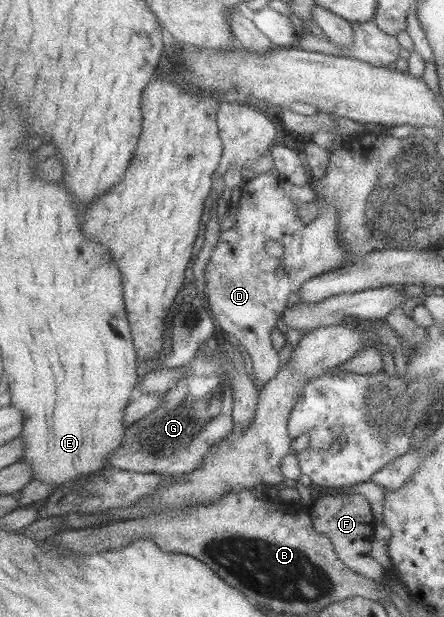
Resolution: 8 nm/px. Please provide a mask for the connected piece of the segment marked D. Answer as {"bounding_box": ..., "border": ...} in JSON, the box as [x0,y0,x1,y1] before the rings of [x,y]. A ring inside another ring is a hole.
{"bounding_box":[200,172,353,385],"border":[[[271,172],[254,174],[251,178],[245,179],[240,187],[234,221],[233,224],[227,223],[222,226],[221,231],[218,232],[218,240],[204,267],[204,286],[200,295],[204,297],[203,305],[208,308],[208,312],[214,319],[218,336],[232,339],[238,345],[242,345],[252,360],[254,376],[260,384],[264,385],[279,371],[280,361],[277,351],[271,346],[271,338],[276,335],[275,323],[286,307],[288,295],[298,291],[307,279],[338,269],[353,258],[336,237],[335,209],[329,203],[325,203],[321,197],[317,197],[310,184],[298,187],[286,182],[280,175],[274,176]],[[308,202],[319,203],[319,214],[313,221],[303,224],[296,217],[296,208],[301,203]],[[269,239],[275,239],[282,244],[282,255],[272,257],[265,250],[264,241]]]}

